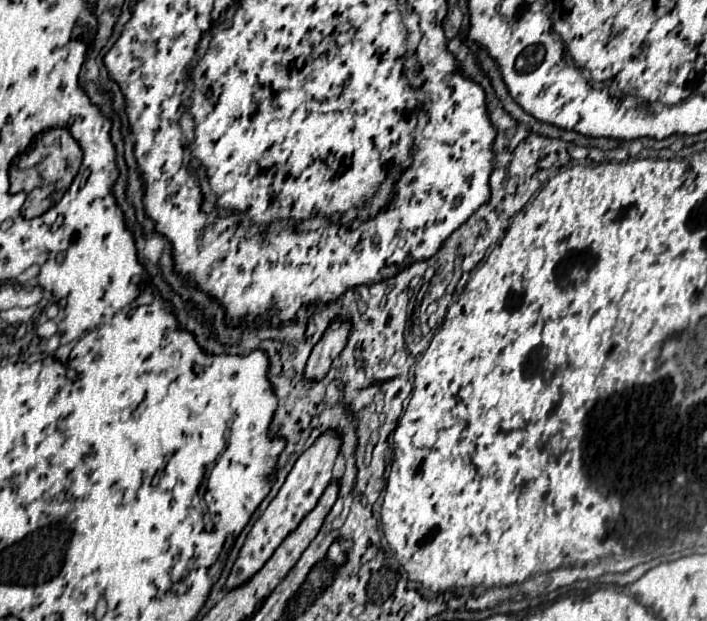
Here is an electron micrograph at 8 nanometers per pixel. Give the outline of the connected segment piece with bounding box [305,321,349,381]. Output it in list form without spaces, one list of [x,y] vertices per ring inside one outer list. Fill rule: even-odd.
[[[339,321],[331,323],[321,341],[315,345],[305,365],[305,377],[309,381],[321,381],[327,375],[333,359],[343,351],[343,345],[347,343],[347,325],[349,323]]]

